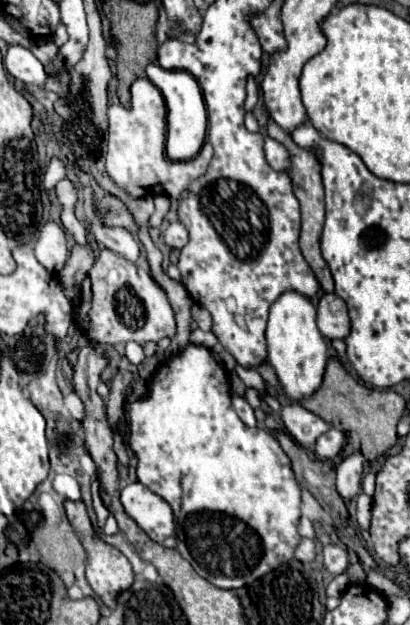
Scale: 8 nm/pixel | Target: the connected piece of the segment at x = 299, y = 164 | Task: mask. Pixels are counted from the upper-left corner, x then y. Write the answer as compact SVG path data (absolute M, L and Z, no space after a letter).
M268 119L268 135L274 137L276 141L288 145L288 151L290 151L290 157L292 157L292 167L288 171L288 175L292 177L292 185L294 185L294 193L300 201L300 207L302 207L302 233L300 233L300 249L302 249L302 255L306 257L306 261L310 263L310 267L314 269L318 281L320 281L320 287L322 291L326 293L332 293L334 291L334 279L332 279L332 273L330 273L330 267L328 263L324 261L322 257L322 251L320 251L320 235L322 235L322 227L324 227L324 187L322 187L322 177L320 177L320 161L316 157L316 151L314 149L302 149L298 147L290 135L280 129L278 123L274 123L272 119Z

